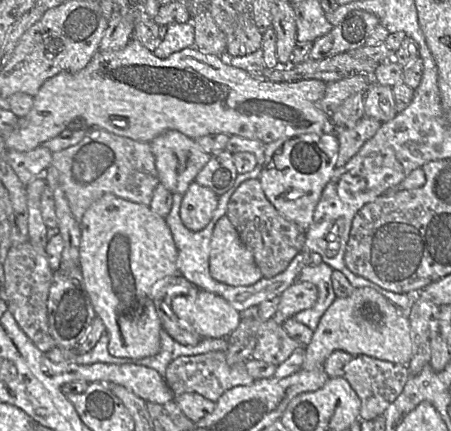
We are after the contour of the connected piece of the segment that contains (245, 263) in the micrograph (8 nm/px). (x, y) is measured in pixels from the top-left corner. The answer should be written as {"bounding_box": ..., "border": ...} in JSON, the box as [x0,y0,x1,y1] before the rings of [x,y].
{"bounding_box":[209,216,263,286],"border":[[[226,216],[217,221],[212,232],[209,270],[214,280],[231,286],[249,286],[263,278],[251,252]]]}

